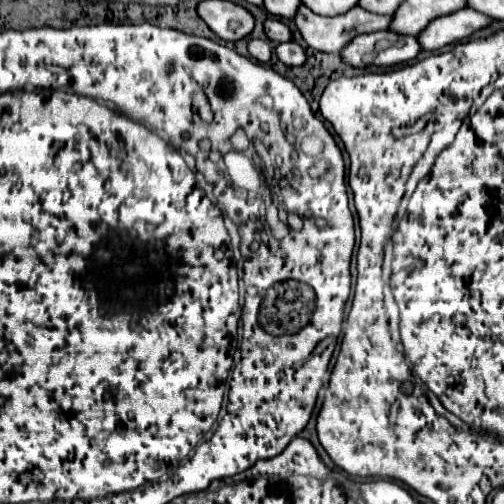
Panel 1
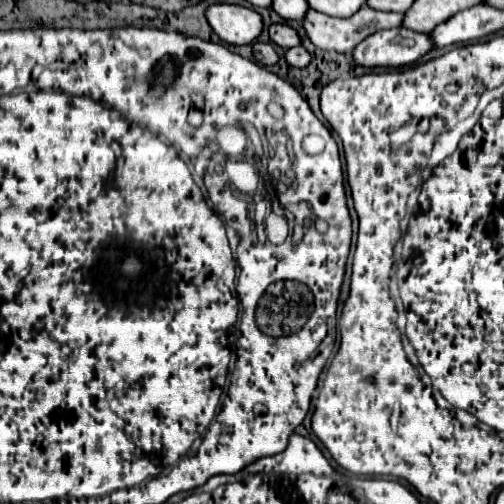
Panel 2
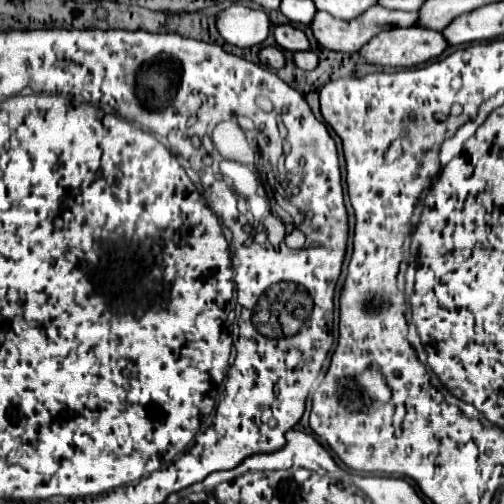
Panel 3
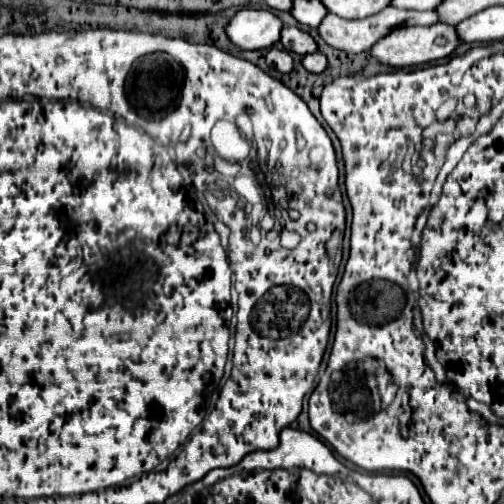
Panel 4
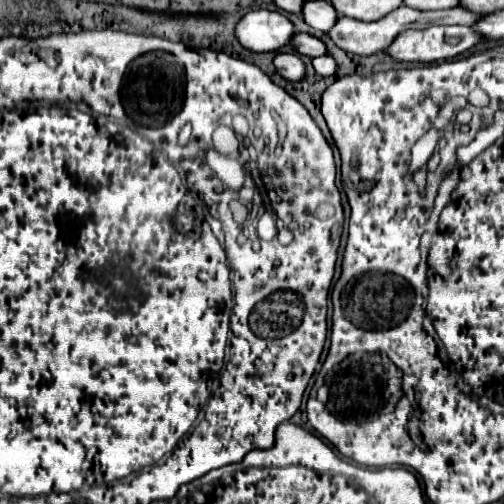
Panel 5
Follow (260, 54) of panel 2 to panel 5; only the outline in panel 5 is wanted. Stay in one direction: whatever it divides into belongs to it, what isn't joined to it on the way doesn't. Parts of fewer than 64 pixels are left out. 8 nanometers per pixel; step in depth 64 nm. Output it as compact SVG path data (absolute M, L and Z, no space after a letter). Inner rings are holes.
M278 52L274 56L274 66L276 66L278 74L288 78L290 82L300 80L304 76L304 64L302 64L302 60L296 54L282 54L282 52Z

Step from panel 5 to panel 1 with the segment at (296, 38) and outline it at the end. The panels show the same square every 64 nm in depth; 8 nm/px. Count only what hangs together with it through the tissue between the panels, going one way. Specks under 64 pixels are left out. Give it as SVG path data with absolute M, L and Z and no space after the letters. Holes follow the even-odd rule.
M268 18L264 22L264 32L272 42L288 42L290 40L290 30L286 24L282 24L280 20L272 20Z

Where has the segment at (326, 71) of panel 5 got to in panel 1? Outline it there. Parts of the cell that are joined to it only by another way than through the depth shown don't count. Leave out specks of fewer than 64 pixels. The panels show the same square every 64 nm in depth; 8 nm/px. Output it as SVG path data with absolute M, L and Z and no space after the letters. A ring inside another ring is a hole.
M284 42L284 44L276 44L274 46L274 54L278 56L280 62L284 62L286 66L300 66L306 60L304 50L296 44L296 42Z

